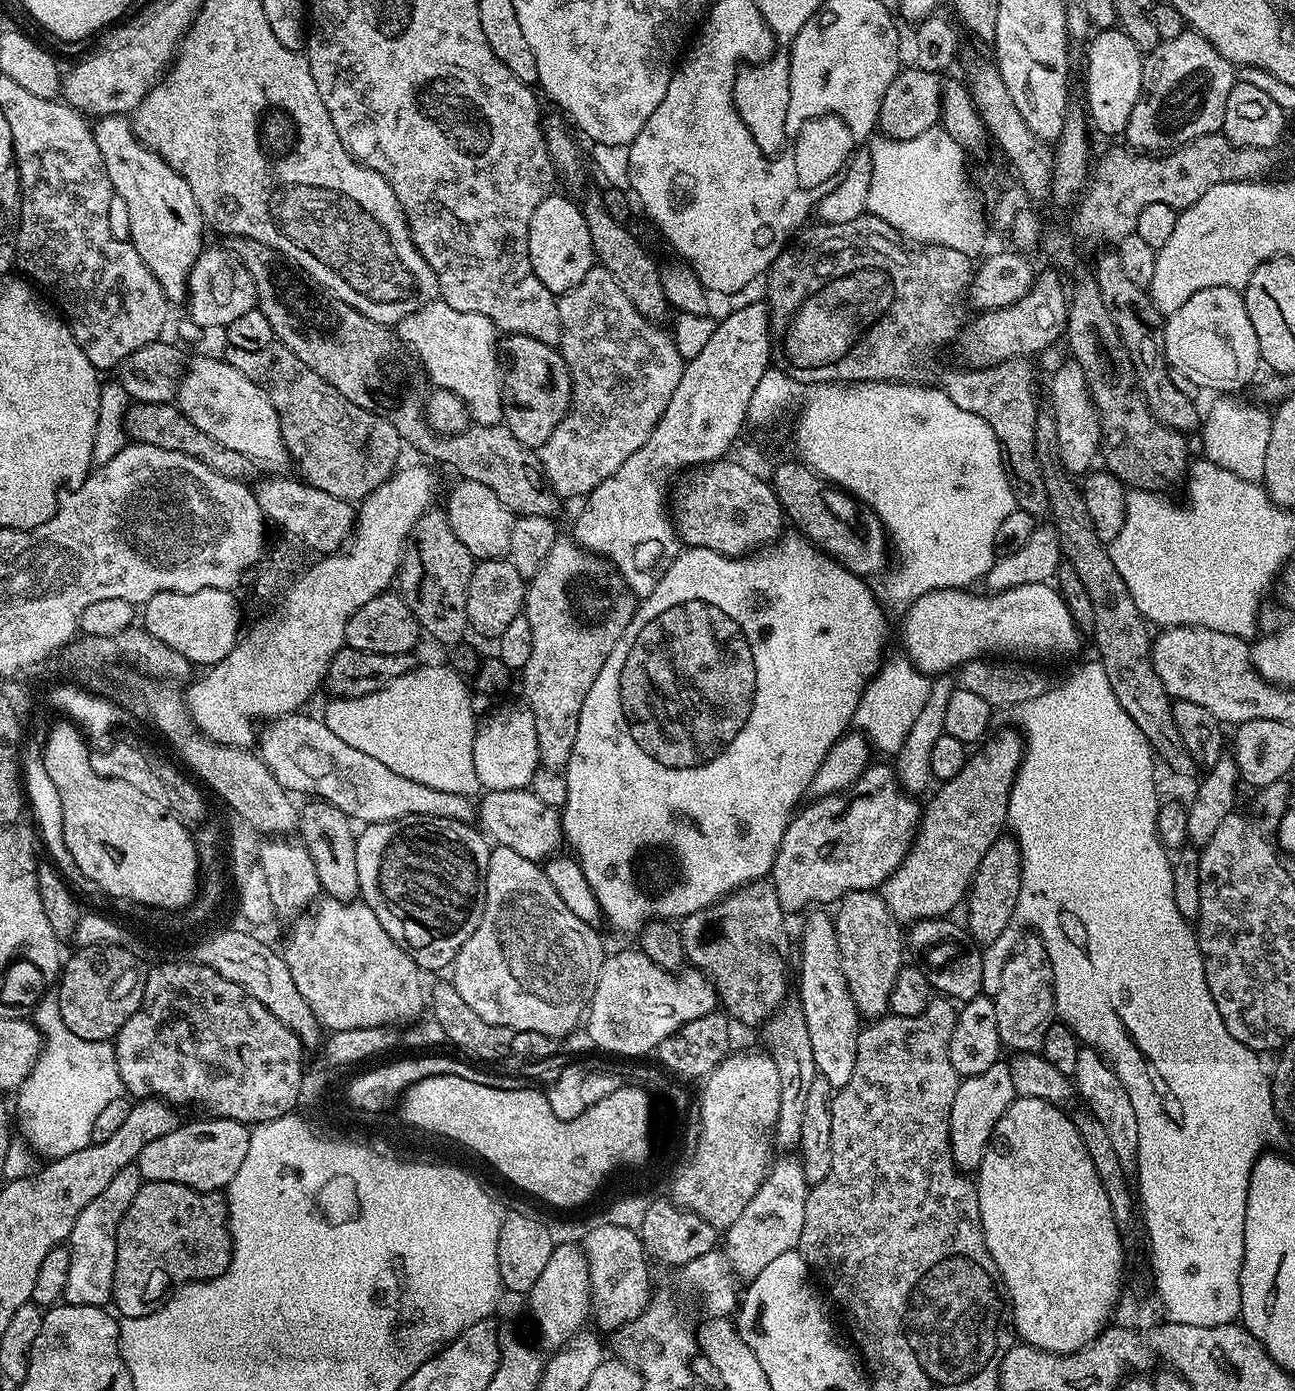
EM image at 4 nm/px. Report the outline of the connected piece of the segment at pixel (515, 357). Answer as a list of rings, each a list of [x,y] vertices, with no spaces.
[[[517,332],[505,335],[502,340],[502,360],[506,367],[502,372],[502,398],[504,399],[503,423],[508,425],[510,434],[518,438],[528,448],[538,450],[554,434],[558,422],[562,422],[564,415],[572,404],[572,379],[570,370],[566,366],[564,357],[553,345],[538,342],[538,338],[523,336]]]

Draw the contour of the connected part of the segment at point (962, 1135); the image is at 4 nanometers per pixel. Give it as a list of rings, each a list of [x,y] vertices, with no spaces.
[[[998,1062],[982,1070],[982,1074],[965,1076],[960,1081],[950,1106],[950,1146],[956,1167],[965,1174],[972,1174],[979,1169],[984,1151],[992,1137],[994,1126],[1002,1114],[1006,1114],[1012,1101],[1017,1099],[1014,1080],[1010,1078],[1008,1064]]]

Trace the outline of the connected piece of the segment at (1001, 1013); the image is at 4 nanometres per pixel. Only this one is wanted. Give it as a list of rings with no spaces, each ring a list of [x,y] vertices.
[[[1028,934],[1024,941],[1015,945],[1014,951],[1000,966],[1000,974],[995,981],[996,1013],[998,1014],[998,1038],[1009,1053],[1019,1054],[1021,1052],[1039,1053],[1042,1046],[1042,1038],[1046,1030],[1054,1023],[1056,1012],[1056,996],[1052,992],[1052,967],[1048,965],[1048,956],[1044,952],[1044,944],[1040,937]]]

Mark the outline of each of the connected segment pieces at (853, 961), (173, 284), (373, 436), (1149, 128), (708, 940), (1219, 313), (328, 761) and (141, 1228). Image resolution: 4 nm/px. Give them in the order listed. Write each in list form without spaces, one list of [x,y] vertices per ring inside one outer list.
[[[876,890],[847,892],[845,896],[840,897],[835,908],[838,954],[842,974],[850,990],[850,998],[865,1021],[878,1020],[889,1011],[888,1003],[896,975],[905,963],[901,925],[890,914],[883,895]]]
[[[127,115],[102,116],[91,125],[94,142],[102,154],[112,191],[126,202],[128,235],[138,258],[146,262],[150,274],[158,278],[162,294],[173,305],[183,305],[188,298],[188,279],[194,262],[205,251],[206,221],[200,213],[190,186],[154,150],[137,138]]]
[[[274,342],[269,348],[262,350],[238,350],[228,348],[226,359],[233,364],[250,382],[257,384],[280,415],[280,433],[284,435],[284,446],[288,455],[300,467],[299,475],[305,484],[318,490],[326,490],[326,494],[334,494],[334,498],[342,498],[349,502],[362,502],[378,486],[388,481],[389,476],[397,471],[396,459],[400,456],[402,441],[398,430],[386,418],[375,416],[370,410],[362,410],[350,402],[330,382],[326,382],[302,358],[298,358],[286,345]]]
[[[1186,30],[1178,38],[1161,40],[1158,47],[1143,57],[1142,90],[1138,102],[1134,102],[1134,114],[1130,114],[1126,133],[1127,147],[1145,154],[1167,154],[1183,148],[1191,140],[1219,133],[1224,126],[1226,98],[1238,82],[1238,72],[1229,60],[1222,58],[1218,50],[1202,34]]]
[[[771,879],[753,880],[721,896],[710,908],[683,917],[678,929],[687,963],[701,971],[716,987],[718,1004],[733,1021],[763,1025],[785,1003],[788,992],[788,936],[784,933],[786,913],[778,902]]]
[[[1207,288],[1198,290],[1190,302],[1178,306],[1178,310],[1167,317],[1164,330],[1164,357],[1169,365],[1191,378],[1201,390],[1217,388],[1217,393],[1232,394],[1236,388],[1244,388],[1256,376],[1256,367],[1261,367],[1258,334],[1246,314],[1243,295],[1235,288]]]
[[[304,714],[278,716],[267,721],[258,732],[258,755],[274,778],[289,793],[312,792],[313,797],[326,800],[348,815],[349,820],[361,825],[381,824],[401,820],[407,816],[433,816],[472,822],[478,812],[473,801],[462,794],[450,794],[446,790],[434,790],[394,774],[390,766],[382,766],[378,758],[362,754],[350,746],[324,724],[323,719]]]
[[[149,1180],[141,1183],[138,1194],[134,1194],[134,1202],[130,1202],[130,1210],[122,1218],[122,1222],[116,1231],[116,1261],[114,1262],[114,1286],[112,1287],[111,1303],[116,1304],[115,1311],[121,1317],[145,1316],[155,1312],[158,1305],[177,1286],[189,1283],[193,1280],[213,1280],[224,1273],[230,1258],[232,1257],[232,1236],[228,1233],[228,1201],[220,1192],[195,1192],[192,1188],[182,1186],[178,1182],[158,1182]]]

